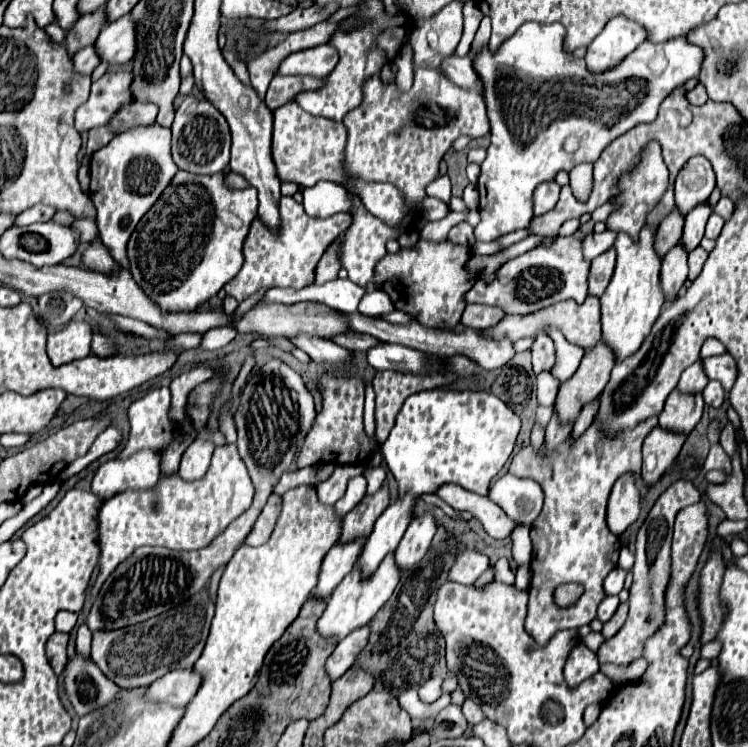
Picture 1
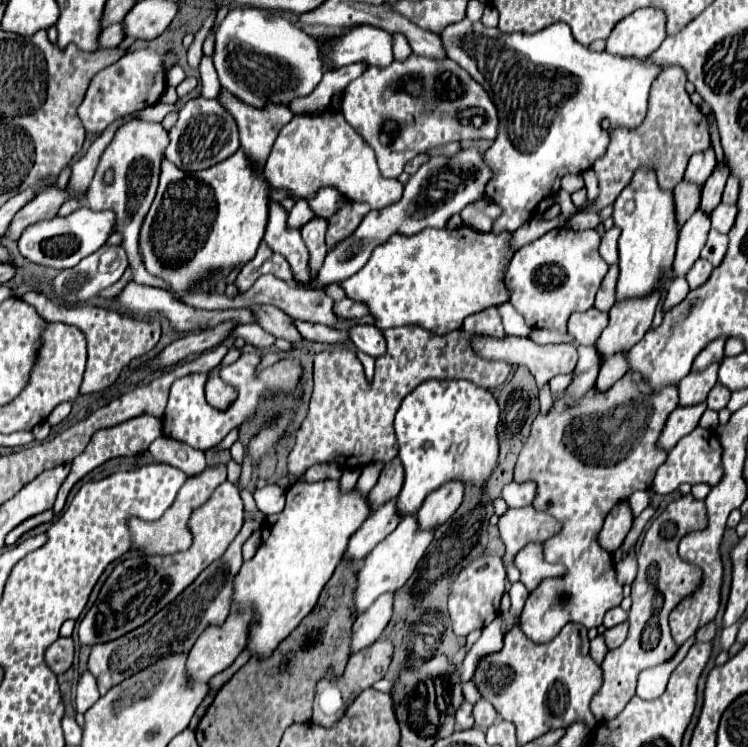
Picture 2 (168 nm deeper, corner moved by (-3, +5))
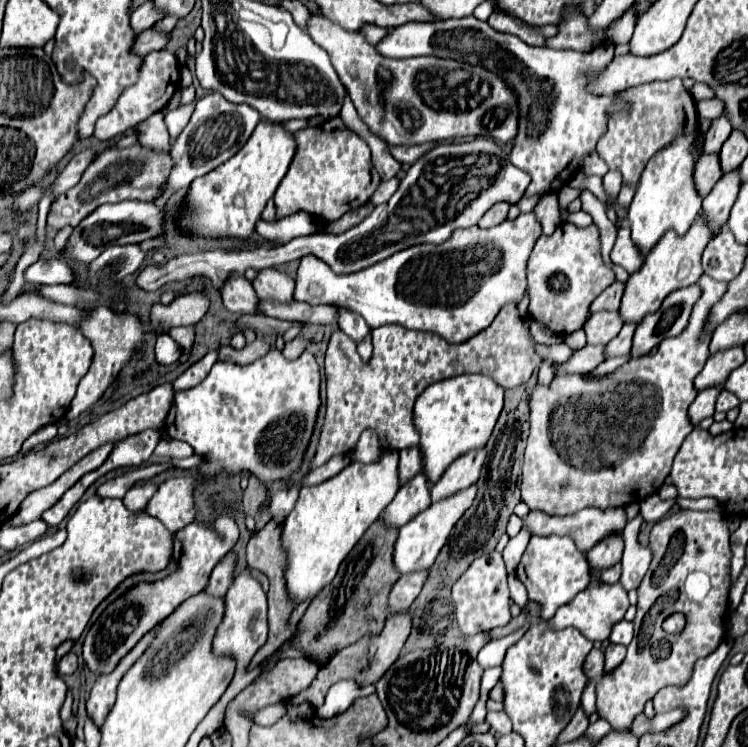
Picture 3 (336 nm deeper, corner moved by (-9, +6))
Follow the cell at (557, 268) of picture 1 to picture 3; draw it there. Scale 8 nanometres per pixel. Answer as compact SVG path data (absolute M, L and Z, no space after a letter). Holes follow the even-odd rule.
M559 224L551 236L541 234L527 264L529 316L559 336L579 330L591 302L615 282L615 274L603 264L599 250L599 230L595 224L577 228Z

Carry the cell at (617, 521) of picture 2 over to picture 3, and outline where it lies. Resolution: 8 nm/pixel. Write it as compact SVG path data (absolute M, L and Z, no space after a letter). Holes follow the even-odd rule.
M617 532L615 536L595 544L595 548L591 548L591 552L587 552L587 560L591 562L593 570L605 570L613 564L617 564L621 560L623 554L623 536Z

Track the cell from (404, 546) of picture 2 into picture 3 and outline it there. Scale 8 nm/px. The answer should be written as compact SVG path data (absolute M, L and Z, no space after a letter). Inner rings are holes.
M471 486L463 492L457 492L449 500L441 500L437 504L431 504L425 512L421 512L411 522L407 522L405 526L399 528L399 536L397 536L397 542L393 548L393 566L401 576L405 576L407 572L427 570L435 562L439 550L443 548L443 544L447 542L447 538L451 534L451 528L463 516L463 512L471 506L471 502L475 498L475 490L477 490L477 486Z

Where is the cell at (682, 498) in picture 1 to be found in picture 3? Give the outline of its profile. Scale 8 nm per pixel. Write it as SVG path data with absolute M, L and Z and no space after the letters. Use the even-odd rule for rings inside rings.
M677 510L671 516L659 520L649 536L649 548L653 554L665 554L675 534L683 534L685 548L681 558L667 570L667 574L653 584L653 572L643 578L637 588L637 616L635 636L629 644L625 660L615 672L605 672L597 680L597 714L605 718L615 730L627 730L633 718L643 712L647 700L651 700L663 686L683 686L691 678L691 668L697 658L713 652L725 636L725 612L729 590L729 530L725 514L717 510ZM683 612L687 626L681 634L667 634L661 624L673 614Z

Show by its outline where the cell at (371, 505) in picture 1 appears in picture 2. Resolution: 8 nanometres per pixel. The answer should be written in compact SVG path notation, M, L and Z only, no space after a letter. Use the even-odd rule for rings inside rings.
M395 457L389 463L385 463L377 485L369 491L371 507L377 509L389 499L395 499L401 491L401 485L403 485L403 465L401 465L401 459Z

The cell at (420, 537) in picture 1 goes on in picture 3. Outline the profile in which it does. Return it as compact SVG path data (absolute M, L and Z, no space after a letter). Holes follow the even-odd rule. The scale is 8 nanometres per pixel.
M485 448L481 450L471 450L467 456L459 456L441 476L441 480L431 486L431 502L447 500L455 492L461 492L469 486L473 486L479 478L481 466L485 460Z

